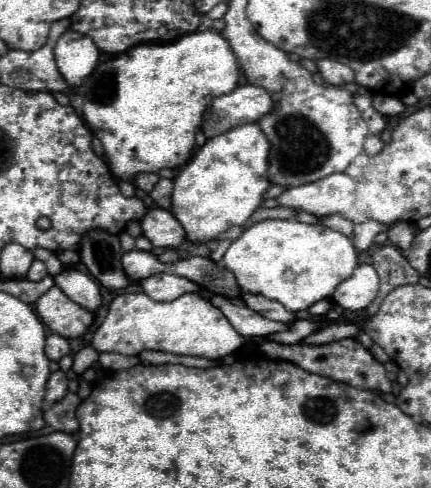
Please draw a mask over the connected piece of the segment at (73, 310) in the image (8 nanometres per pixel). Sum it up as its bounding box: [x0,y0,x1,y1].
[35,285,95,339]

